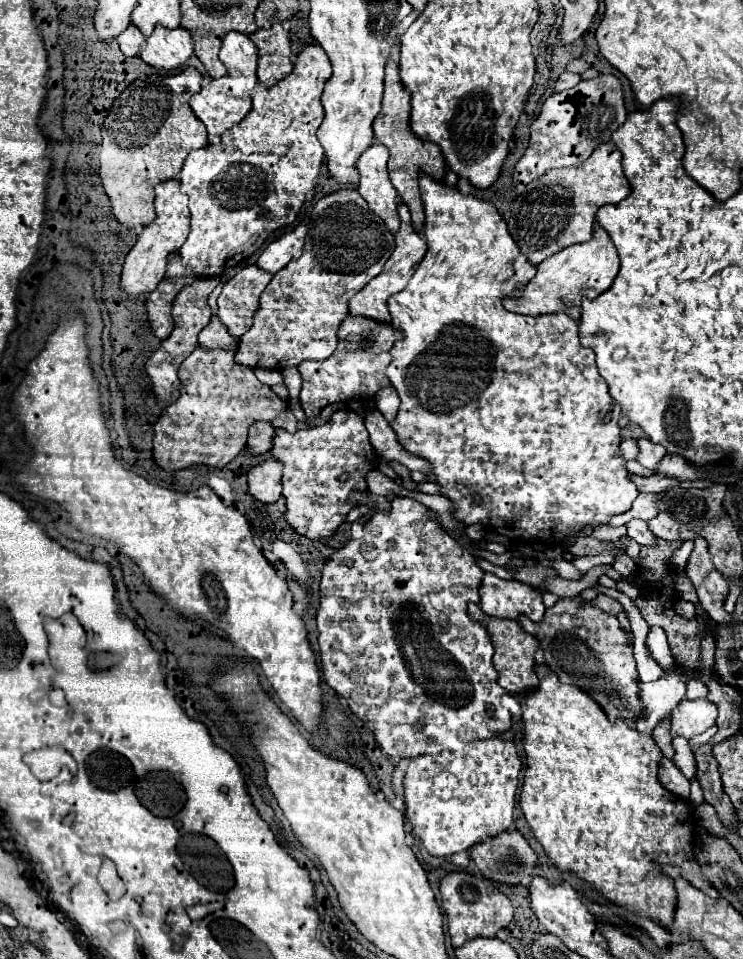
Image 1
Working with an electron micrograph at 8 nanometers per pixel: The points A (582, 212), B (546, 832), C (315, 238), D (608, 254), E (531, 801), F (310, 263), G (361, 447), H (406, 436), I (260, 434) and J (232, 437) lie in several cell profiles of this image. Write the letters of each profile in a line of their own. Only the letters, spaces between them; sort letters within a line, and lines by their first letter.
A
B E
C F
D
G
H
I
J

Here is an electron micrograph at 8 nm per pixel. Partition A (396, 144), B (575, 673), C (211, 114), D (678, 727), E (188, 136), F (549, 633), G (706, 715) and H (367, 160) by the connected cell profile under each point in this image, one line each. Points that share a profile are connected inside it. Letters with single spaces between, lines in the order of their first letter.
A
B F
C
D G
E
H

